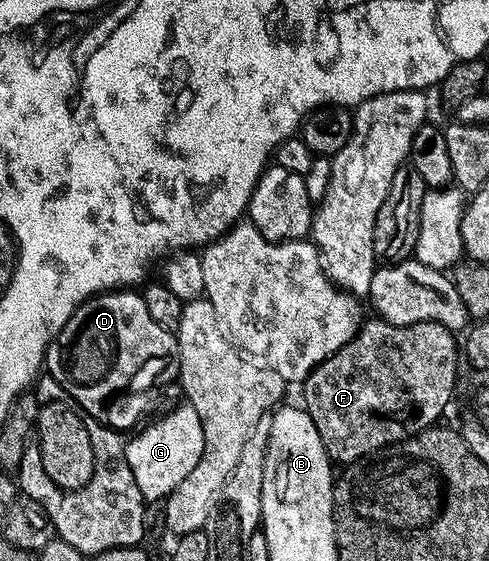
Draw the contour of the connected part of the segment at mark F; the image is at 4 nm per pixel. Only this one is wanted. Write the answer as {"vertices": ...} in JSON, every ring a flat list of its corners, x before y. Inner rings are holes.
{"vertices":[[379,318,371,319,365,319,357,330,356,336,350,342,346,342,346,346,342,346,333,356,323,360,302,381,302,388,304,388,302,407,305,412,310,414,314,426,318,430,318,438,322,438,322,446,326,450,328,459,340,466,353,464,358,458,368,456,371,452,377,452,379,448,389,448,390,445,397,444,400,440,406,440,409,436,416,436,422,430,433,427,439,421,436,419,447,410,448,403,451,402,452,395,456,392,456,363,461,363,462,356,458,351,457,337,450,329,438,322,418,322,410,326,393,326]]}

